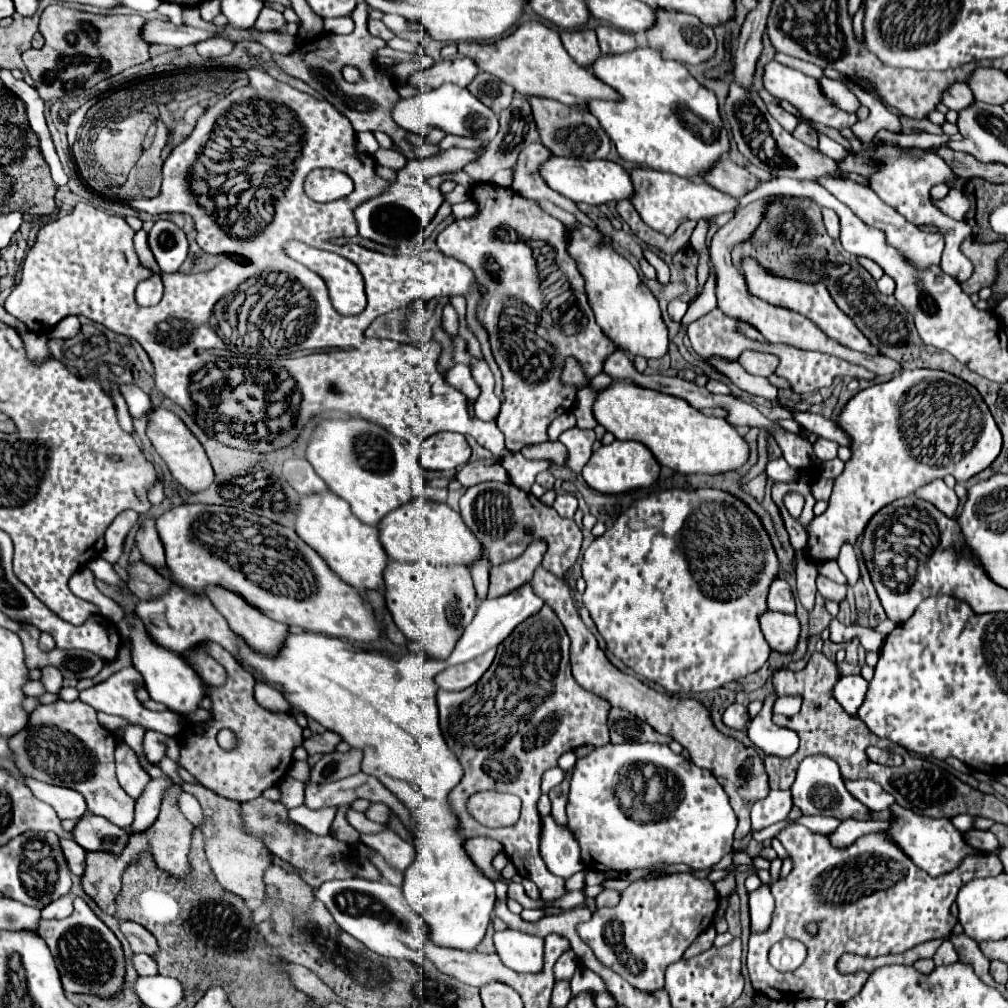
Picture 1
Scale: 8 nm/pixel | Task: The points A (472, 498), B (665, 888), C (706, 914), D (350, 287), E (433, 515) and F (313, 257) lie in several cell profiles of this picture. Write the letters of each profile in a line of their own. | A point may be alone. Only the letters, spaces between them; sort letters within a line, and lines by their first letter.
A
B C
D F
E

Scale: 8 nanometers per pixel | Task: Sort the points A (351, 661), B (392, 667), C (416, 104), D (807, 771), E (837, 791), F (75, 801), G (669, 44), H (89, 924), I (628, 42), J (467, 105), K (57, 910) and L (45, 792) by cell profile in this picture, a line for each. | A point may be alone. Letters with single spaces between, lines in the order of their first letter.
A B
C J
D E
F L
G
H
I
K

